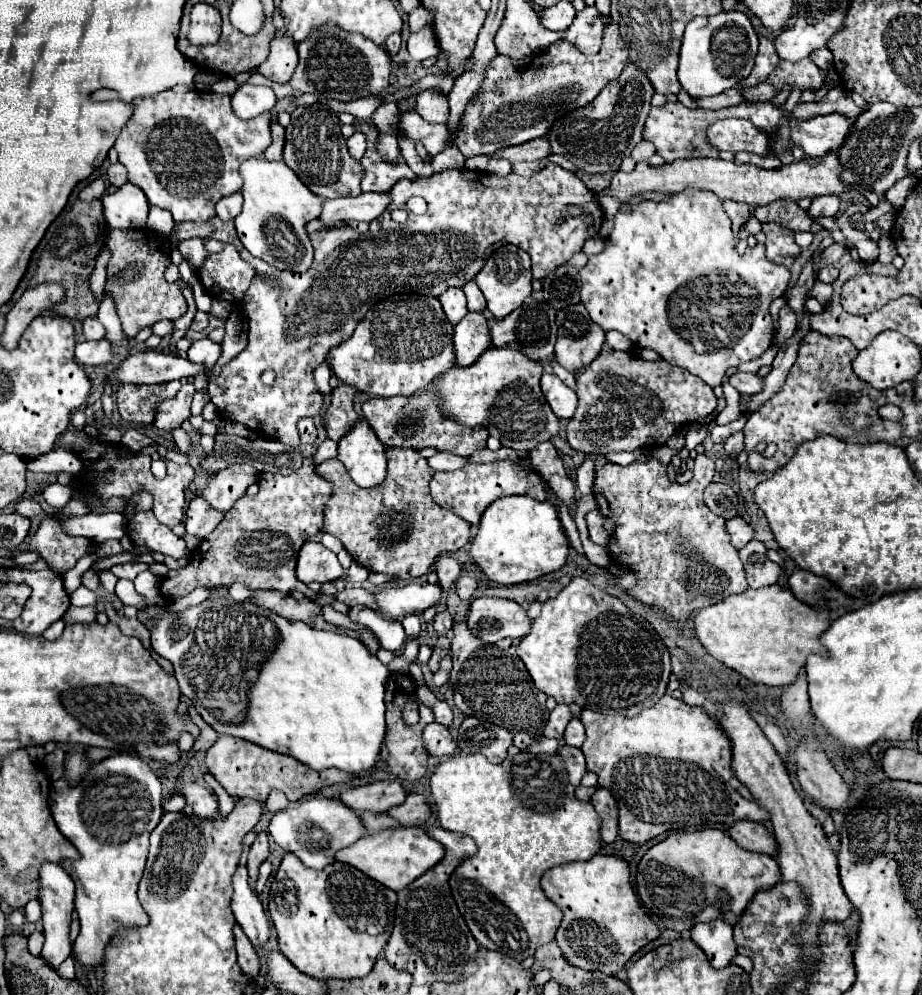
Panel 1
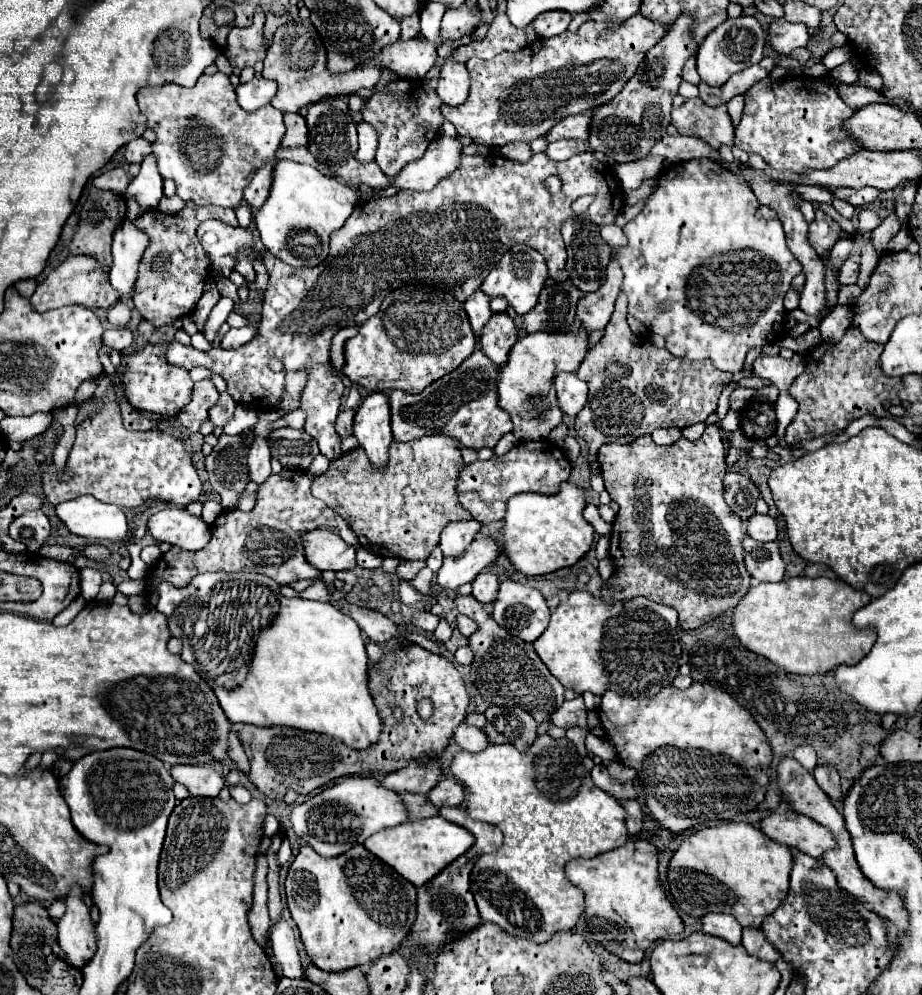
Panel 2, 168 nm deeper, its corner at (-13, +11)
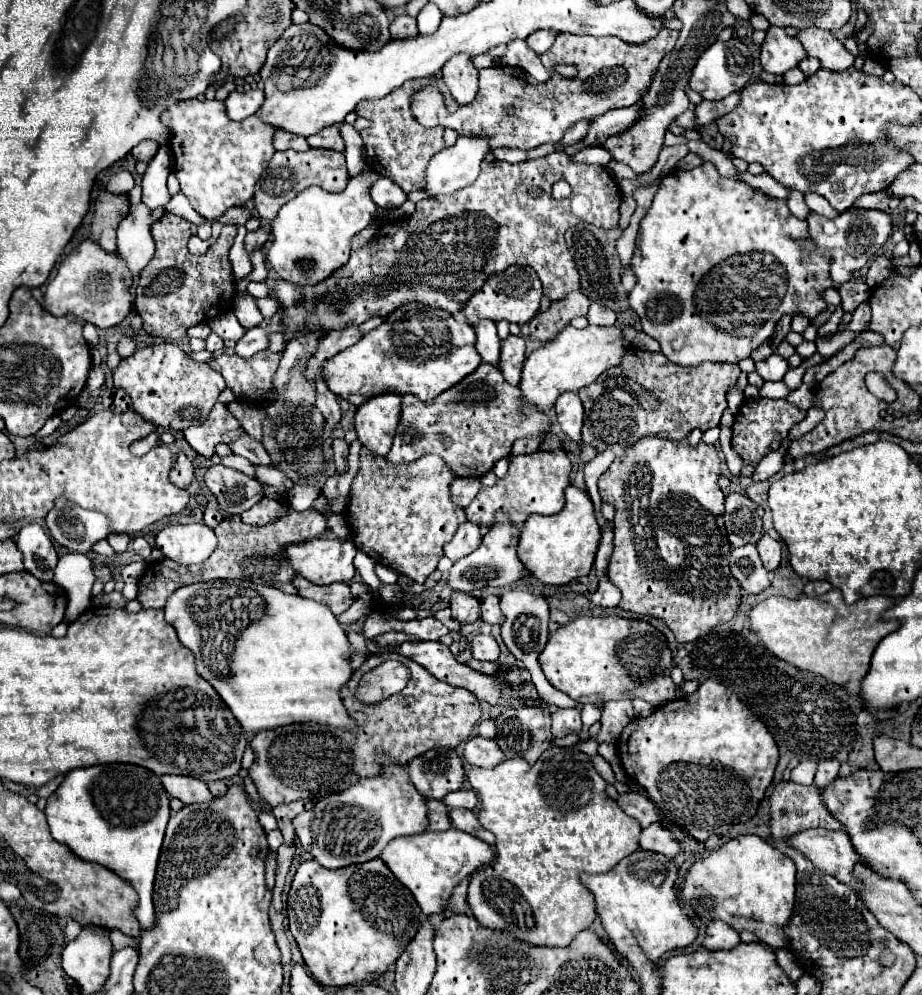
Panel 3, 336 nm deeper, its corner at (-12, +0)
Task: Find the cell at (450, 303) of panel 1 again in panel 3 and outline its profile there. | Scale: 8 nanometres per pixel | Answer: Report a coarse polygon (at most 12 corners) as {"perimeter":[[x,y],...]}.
{"perimeter":[[491,319],[473,325],[485,363],[499,361],[499,335]]}

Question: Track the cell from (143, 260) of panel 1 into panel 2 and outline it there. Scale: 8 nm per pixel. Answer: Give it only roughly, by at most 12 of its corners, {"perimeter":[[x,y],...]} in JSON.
{"perimeter":[[234,210],[144,212],[134,306],[150,324],[192,314],[210,276],[196,228]]}

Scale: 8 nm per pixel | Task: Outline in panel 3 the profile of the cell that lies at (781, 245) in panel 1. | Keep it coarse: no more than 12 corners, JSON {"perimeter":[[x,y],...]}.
{"perimeter":[[883,211],[809,217],[809,235],[831,253],[835,289],[889,239]]}

